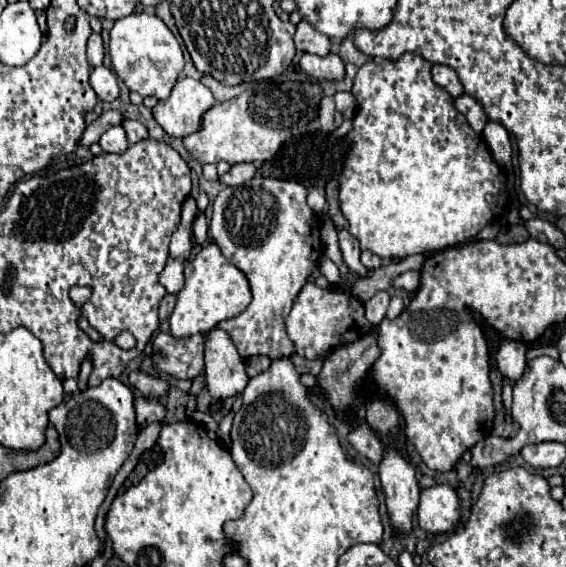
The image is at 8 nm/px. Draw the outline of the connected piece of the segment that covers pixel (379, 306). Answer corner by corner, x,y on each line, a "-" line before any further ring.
377,293
373,299
369,299
365,303
365,319
377,327
387,313
387,305
389,305
389,295
387,293

